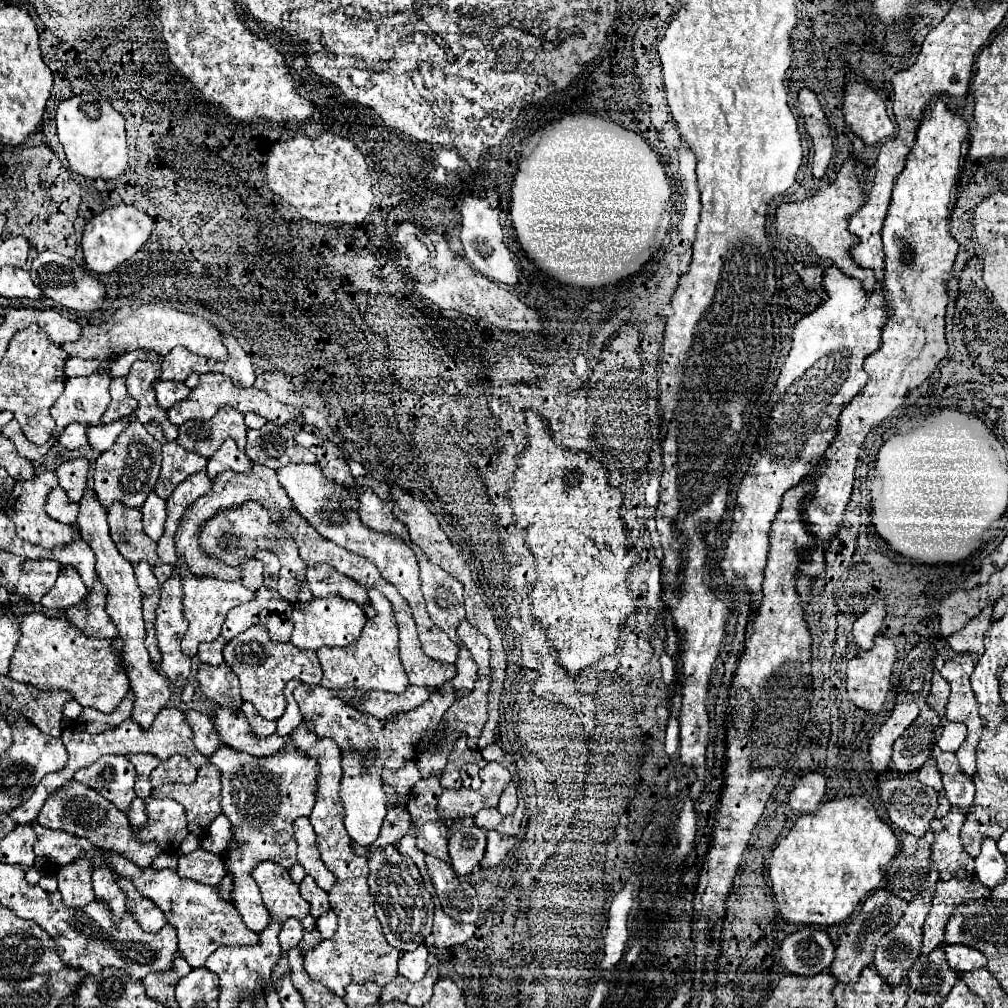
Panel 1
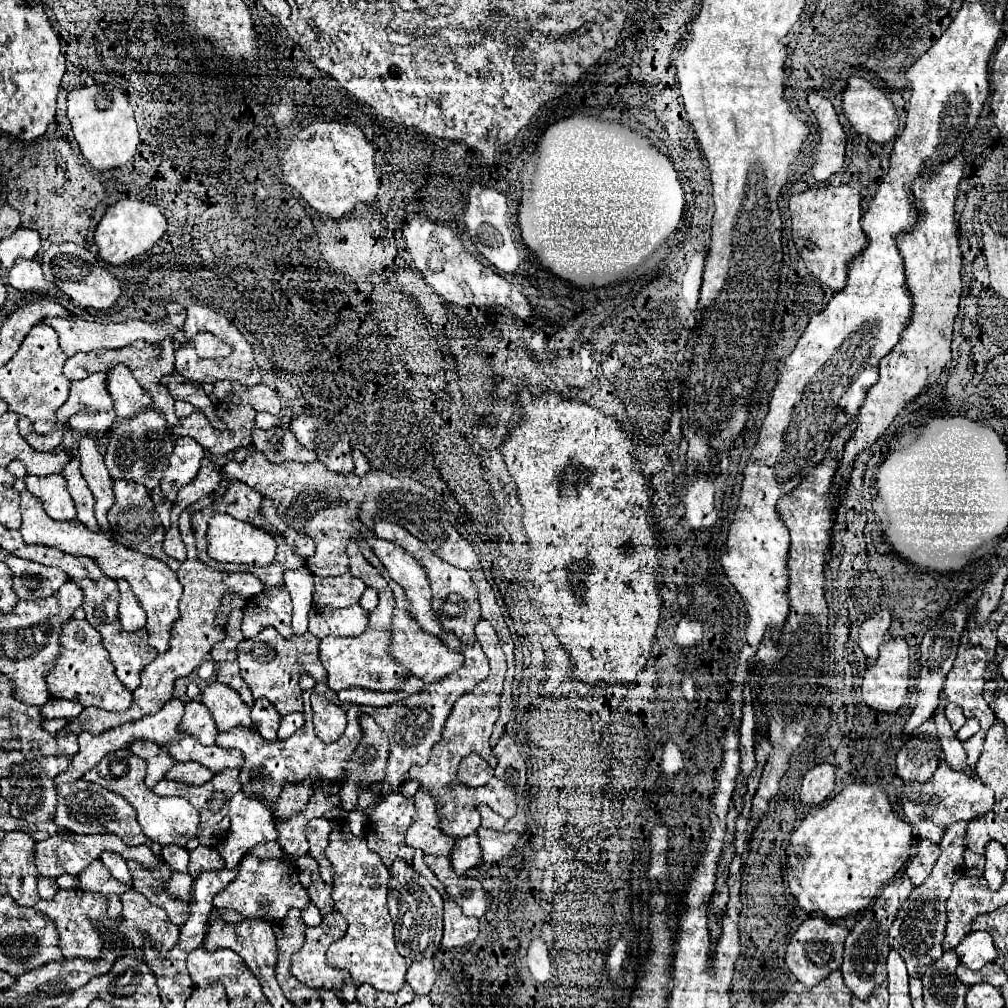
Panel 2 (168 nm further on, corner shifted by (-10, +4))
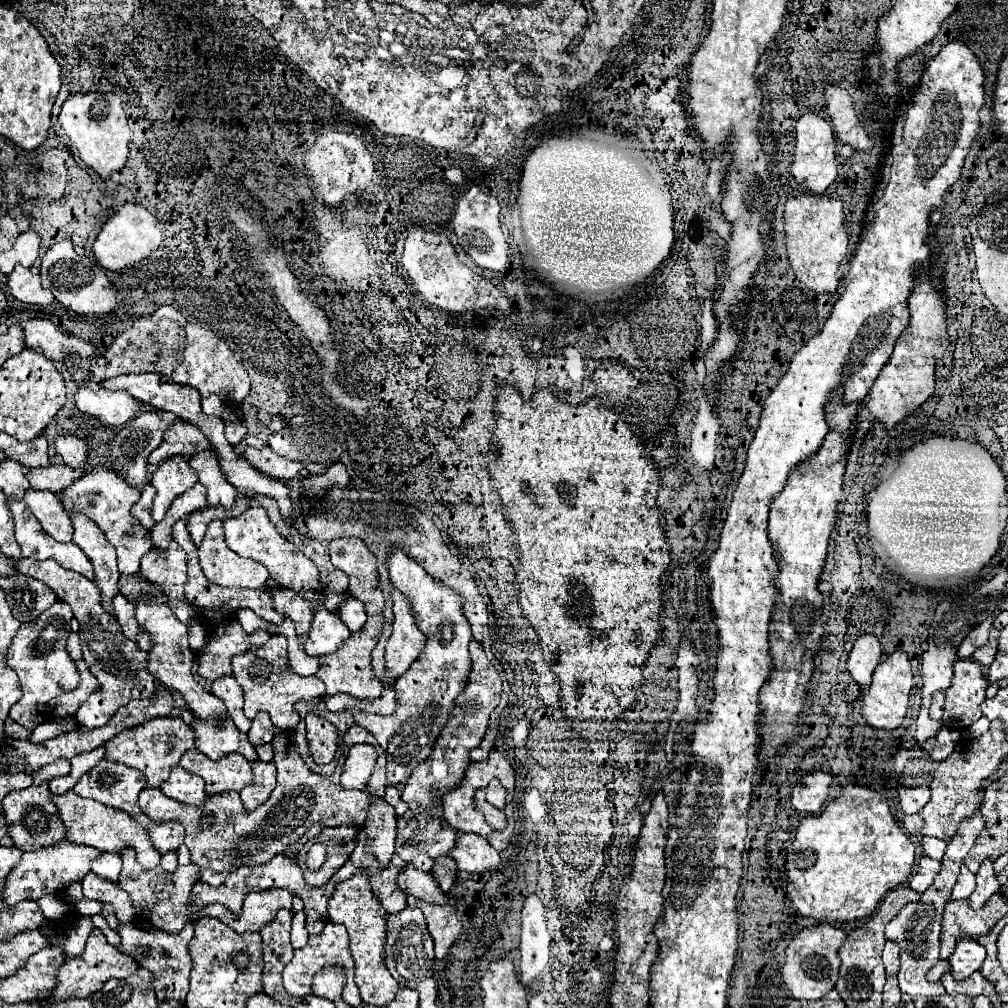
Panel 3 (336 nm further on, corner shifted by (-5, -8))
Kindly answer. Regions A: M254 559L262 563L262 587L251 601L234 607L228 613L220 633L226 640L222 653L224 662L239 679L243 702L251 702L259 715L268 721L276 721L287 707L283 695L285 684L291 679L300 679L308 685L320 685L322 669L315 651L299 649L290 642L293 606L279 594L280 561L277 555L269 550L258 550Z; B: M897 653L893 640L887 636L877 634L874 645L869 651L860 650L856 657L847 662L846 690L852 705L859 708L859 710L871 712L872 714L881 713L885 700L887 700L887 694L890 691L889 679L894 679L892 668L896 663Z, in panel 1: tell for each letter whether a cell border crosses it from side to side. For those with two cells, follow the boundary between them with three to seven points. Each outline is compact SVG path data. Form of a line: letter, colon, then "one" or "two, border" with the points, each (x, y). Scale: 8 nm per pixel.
A: two, border (226, 641), (257, 623), (266, 629), (271, 640), (289, 642)
B: one

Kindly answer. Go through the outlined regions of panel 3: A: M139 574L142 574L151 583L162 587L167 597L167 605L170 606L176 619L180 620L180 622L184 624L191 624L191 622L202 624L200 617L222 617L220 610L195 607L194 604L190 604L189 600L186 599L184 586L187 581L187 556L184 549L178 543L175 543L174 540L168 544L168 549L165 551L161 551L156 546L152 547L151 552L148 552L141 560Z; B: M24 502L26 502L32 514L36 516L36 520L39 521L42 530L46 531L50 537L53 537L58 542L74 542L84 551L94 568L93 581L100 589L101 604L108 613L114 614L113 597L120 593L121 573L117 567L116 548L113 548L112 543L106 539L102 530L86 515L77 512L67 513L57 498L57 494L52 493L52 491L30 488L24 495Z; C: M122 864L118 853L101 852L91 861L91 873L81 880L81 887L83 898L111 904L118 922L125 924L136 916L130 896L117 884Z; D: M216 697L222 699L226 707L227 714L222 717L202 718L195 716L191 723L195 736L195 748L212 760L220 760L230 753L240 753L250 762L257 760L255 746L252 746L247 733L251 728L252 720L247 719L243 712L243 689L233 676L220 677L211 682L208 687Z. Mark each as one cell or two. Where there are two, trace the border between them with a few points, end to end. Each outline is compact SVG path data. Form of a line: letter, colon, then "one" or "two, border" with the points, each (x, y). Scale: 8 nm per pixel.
A: one
B: two, border (69, 514), (68, 516), (73, 527), (73, 541)
C: two, border (91, 873), (94, 872), (108, 881), (116, 883)
D: two, border (228, 713), (235, 726), (246, 734)

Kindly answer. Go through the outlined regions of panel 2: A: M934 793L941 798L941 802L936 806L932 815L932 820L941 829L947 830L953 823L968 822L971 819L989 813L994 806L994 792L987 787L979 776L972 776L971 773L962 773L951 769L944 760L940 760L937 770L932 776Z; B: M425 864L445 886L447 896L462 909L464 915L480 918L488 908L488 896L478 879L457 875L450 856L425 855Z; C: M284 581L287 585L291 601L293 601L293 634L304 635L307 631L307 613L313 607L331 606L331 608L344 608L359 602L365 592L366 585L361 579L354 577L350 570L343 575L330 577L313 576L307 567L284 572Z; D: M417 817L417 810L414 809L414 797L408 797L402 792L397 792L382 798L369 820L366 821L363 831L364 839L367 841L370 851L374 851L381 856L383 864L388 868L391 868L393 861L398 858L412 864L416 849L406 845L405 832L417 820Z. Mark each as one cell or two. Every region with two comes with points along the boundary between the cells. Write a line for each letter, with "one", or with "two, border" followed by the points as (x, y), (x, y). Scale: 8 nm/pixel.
A: one
B: one
C: two, border (314, 576), (312, 593), (314, 606)
D: one

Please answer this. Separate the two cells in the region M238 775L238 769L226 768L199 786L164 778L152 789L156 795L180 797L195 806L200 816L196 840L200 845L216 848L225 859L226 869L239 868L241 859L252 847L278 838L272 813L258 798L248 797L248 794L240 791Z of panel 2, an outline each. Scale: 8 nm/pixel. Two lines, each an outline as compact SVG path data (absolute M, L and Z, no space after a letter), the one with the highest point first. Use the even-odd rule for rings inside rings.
M226 768L220 773L213 774L210 781L199 786L188 785L179 781L170 781L170 779L164 778L157 785L153 786L152 792L160 796L180 797L192 803L200 816L200 827L197 830L196 840L198 840L200 845L216 848L216 845L221 844L225 834L230 829L229 804L230 799L240 790L238 775L238 769Z
M241 792L230 799L229 804L230 829L225 834L221 844L216 845L221 857L225 859L226 869L239 868L241 859L248 854L248 851L259 844L268 841L276 841L278 833L275 829L272 813L267 810L264 803L256 797L248 797L248 794Z

